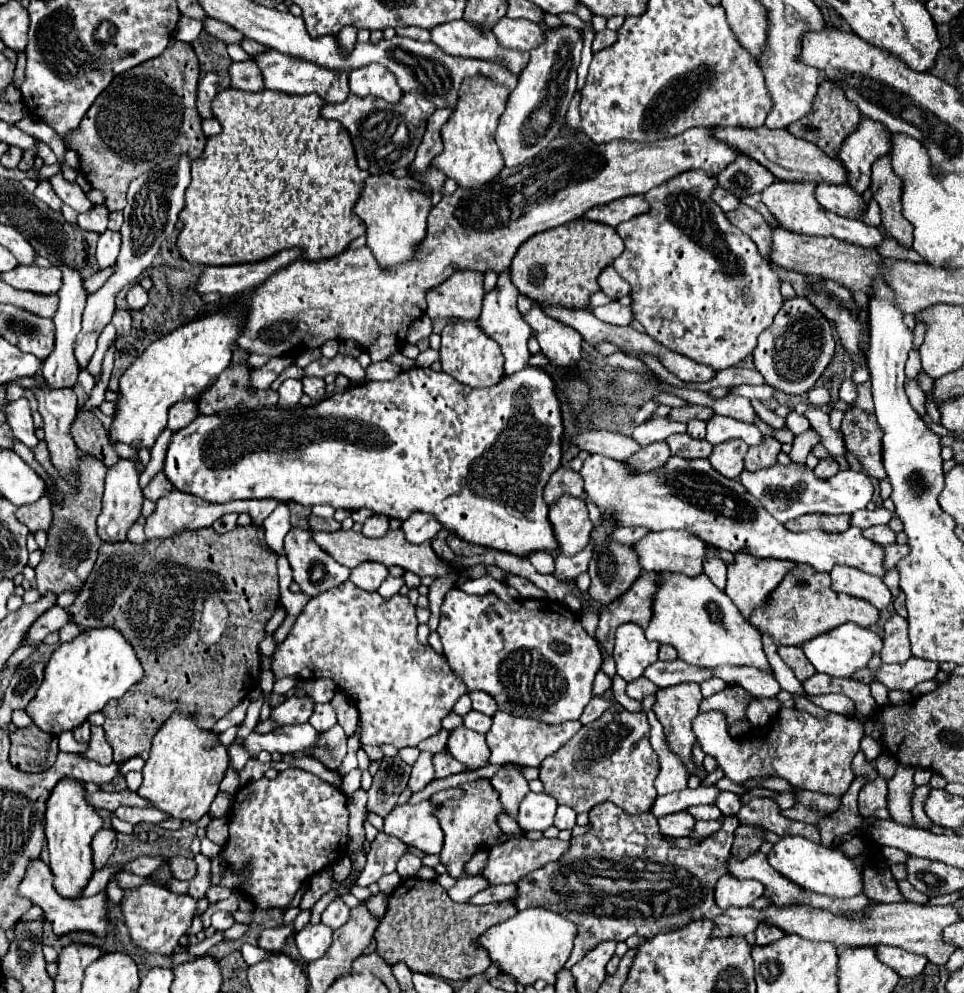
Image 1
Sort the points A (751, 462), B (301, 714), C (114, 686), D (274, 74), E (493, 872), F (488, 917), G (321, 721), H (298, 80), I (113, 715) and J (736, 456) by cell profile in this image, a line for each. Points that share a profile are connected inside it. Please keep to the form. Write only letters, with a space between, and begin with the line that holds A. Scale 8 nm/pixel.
A
B
C
D H
E
F
G
I
J

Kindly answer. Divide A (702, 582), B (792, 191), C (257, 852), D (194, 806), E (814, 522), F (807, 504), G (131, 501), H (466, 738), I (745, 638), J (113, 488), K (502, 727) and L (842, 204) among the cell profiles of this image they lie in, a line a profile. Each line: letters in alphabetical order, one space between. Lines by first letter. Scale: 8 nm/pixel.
A I
B
C
D
E
F
G J
H
K
L

